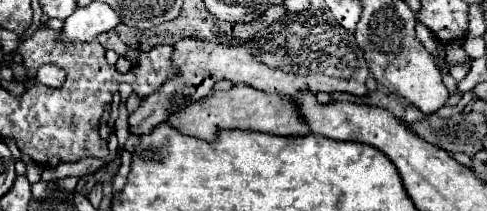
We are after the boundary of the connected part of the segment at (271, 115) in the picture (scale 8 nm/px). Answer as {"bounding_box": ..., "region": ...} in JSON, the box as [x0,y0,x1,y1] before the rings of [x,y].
{"bounding_box":[166,84,308,142],"region":[[[236,84],[228,92],[212,90],[212,94],[180,110],[180,114],[172,114],[172,118],[168,118],[166,124],[172,124],[182,134],[188,134],[206,142],[214,142],[220,130],[254,130],[254,132],[268,132],[268,134],[278,134],[278,136],[308,134],[308,126],[304,126],[302,118],[294,110],[292,98],[284,98],[280,94],[264,94],[244,84]]]}

